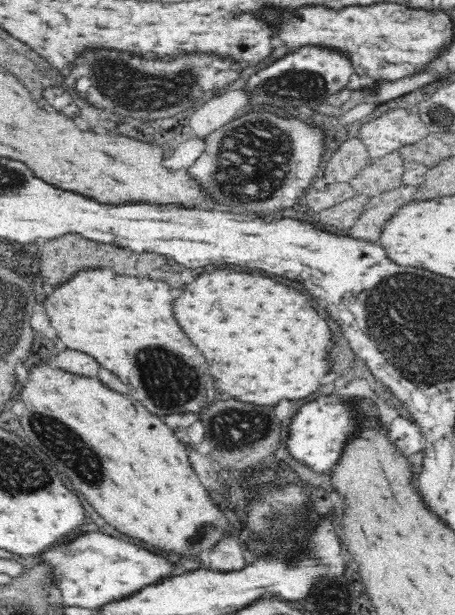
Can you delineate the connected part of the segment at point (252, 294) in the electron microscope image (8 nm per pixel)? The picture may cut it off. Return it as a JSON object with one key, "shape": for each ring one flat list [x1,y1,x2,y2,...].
{"shape":[[238,271,202,273,186,283,180,297,172,301,172,313,178,327,204,353,208,371,220,391,242,403,276,405,282,399,302,399,314,393,328,373,324,351,328,349,330,329,326,321,312,309,304,293,262,275,248,275]]}

